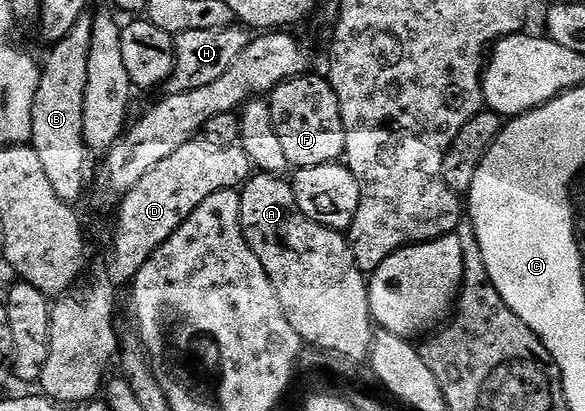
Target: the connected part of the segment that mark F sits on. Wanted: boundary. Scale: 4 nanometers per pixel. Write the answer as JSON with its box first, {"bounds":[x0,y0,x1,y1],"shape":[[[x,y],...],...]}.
{"bounds":[269,74,346,168],"shape":[[[307,74],[286,80],[269,93],[270,117],[290,168],[339,163],[346,155],[344,122],[340,118],[340,102],[325,75]]]}

